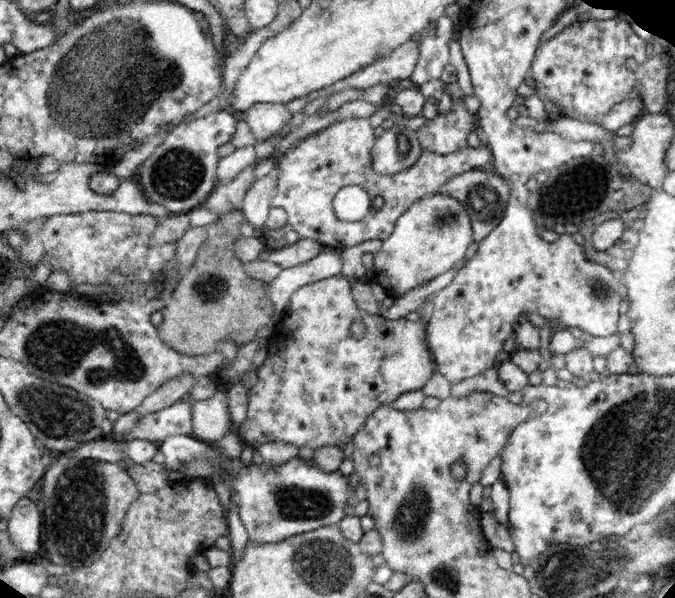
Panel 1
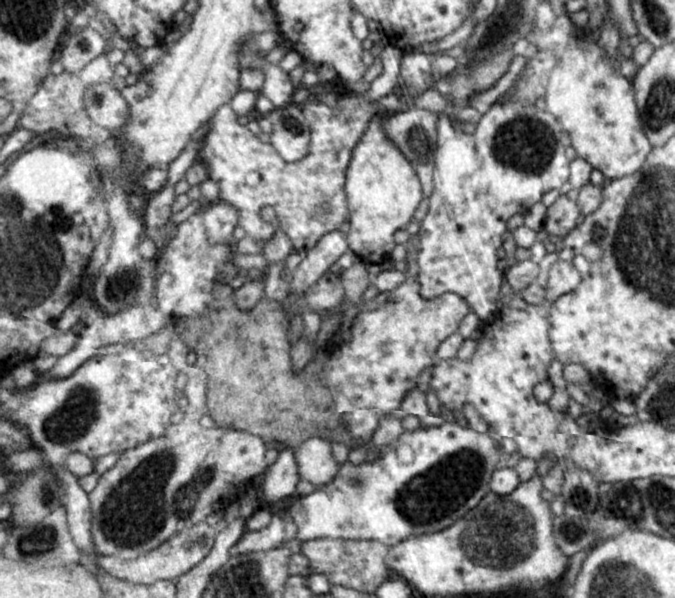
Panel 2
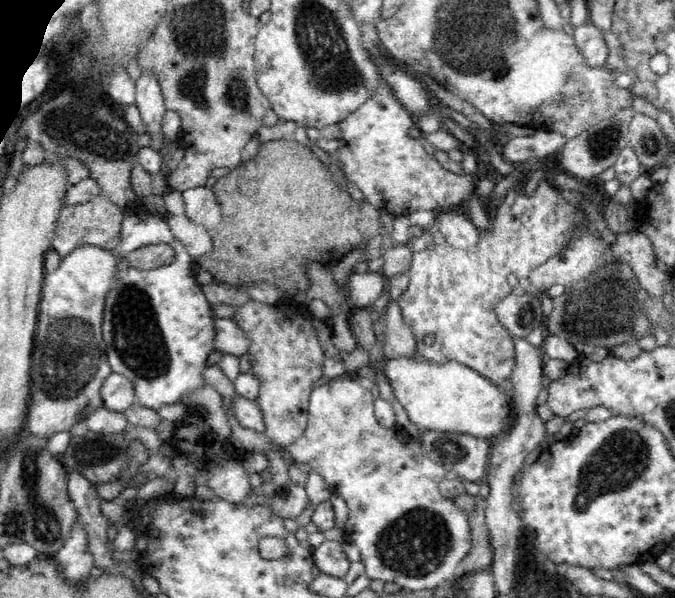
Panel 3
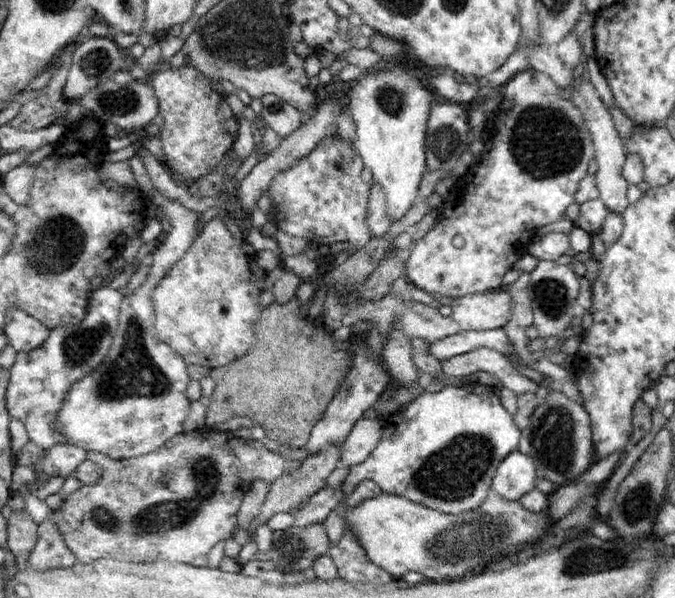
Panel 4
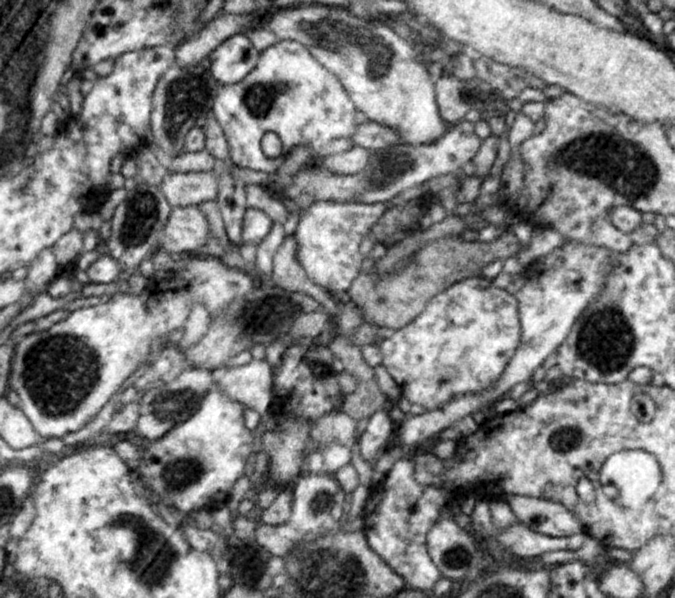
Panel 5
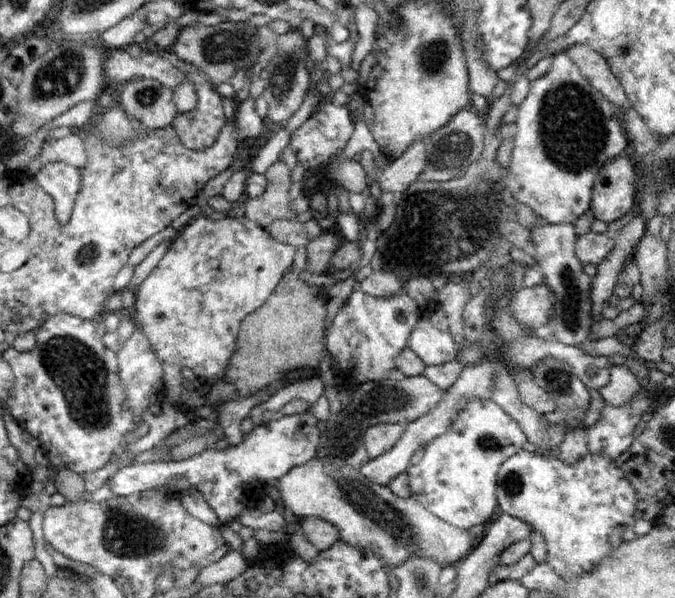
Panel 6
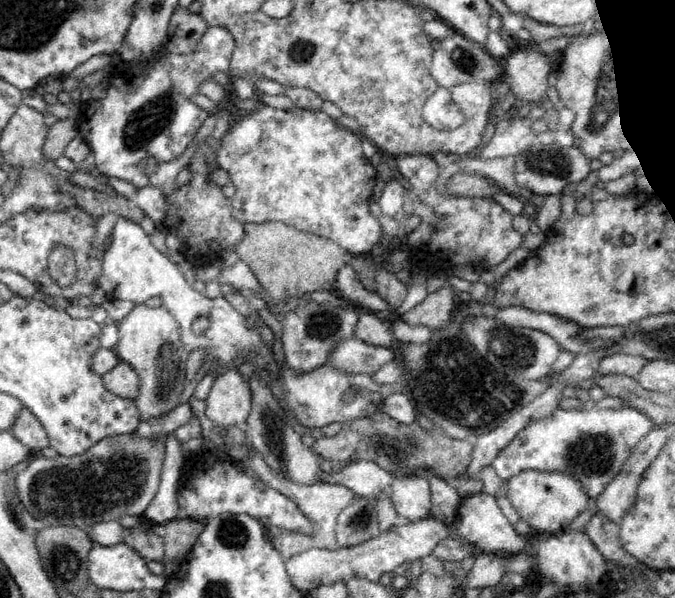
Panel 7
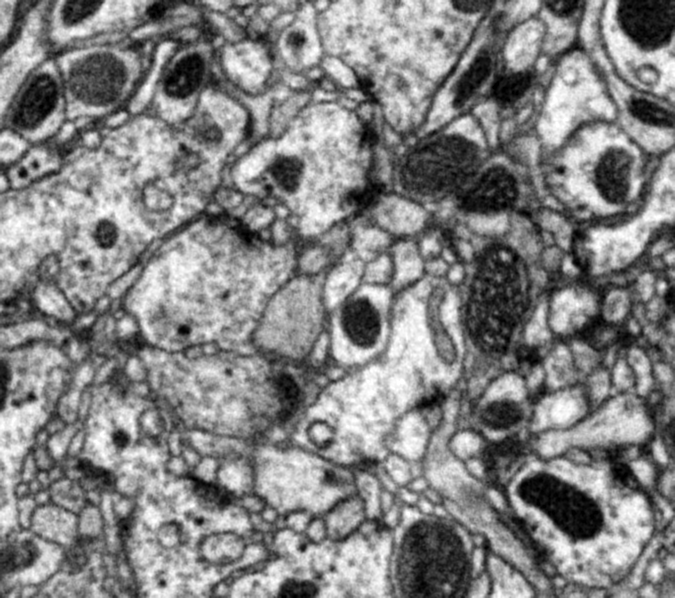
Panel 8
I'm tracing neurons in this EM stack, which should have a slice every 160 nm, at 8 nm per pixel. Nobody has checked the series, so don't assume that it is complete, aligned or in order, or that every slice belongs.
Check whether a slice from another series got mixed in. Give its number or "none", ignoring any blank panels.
none

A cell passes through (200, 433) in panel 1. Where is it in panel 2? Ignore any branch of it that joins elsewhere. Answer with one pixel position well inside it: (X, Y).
(316, 465)

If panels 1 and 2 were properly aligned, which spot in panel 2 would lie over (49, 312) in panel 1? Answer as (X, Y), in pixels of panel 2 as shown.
(112, 481)

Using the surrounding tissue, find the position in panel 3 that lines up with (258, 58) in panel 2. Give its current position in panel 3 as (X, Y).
(589, 315)

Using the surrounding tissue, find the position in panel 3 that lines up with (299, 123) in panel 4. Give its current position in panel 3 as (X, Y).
(514, 326)

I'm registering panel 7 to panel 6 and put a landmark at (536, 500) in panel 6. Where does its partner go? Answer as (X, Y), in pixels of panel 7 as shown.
(223, 557)

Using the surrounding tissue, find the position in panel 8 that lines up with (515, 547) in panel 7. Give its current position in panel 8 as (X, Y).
(638, 221)

